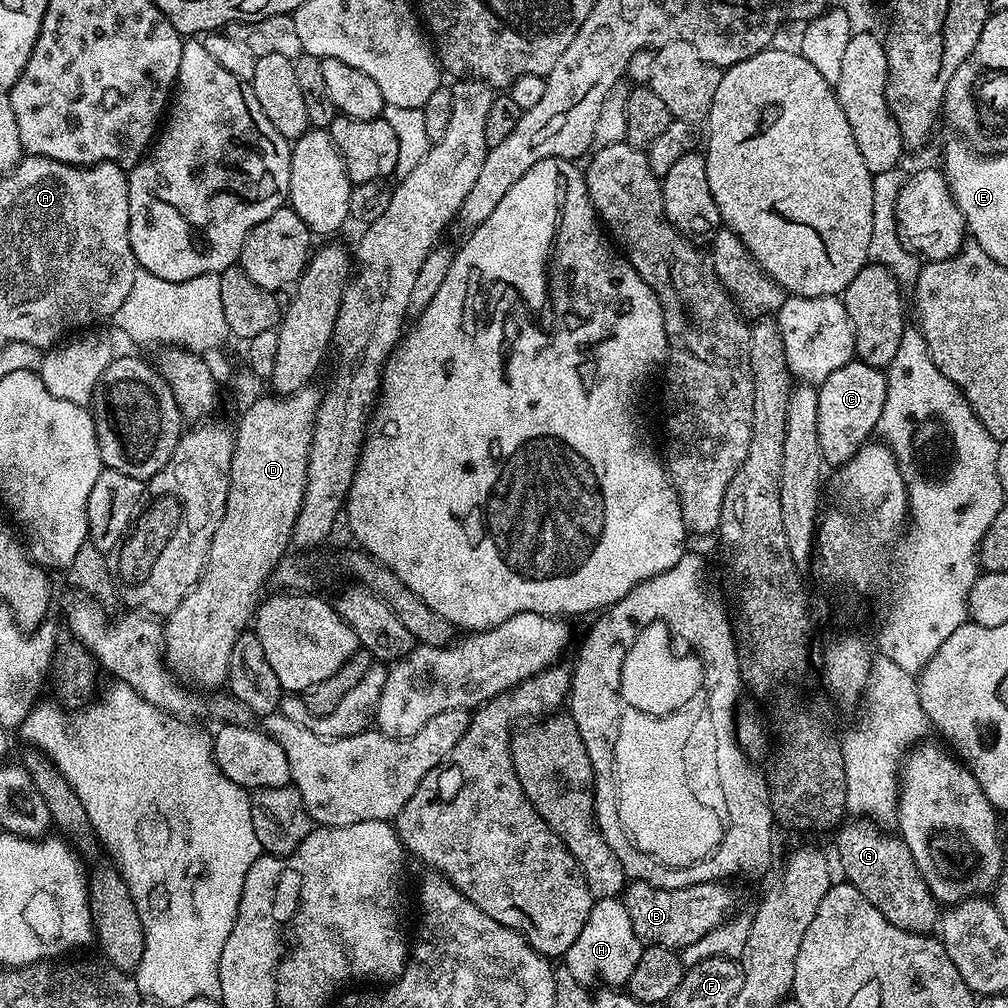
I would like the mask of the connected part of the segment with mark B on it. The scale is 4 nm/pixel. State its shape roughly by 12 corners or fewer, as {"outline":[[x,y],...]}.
{"outline":[[724,882],[659,888],[622,899],[641,945],[679,950],[733,915]]}

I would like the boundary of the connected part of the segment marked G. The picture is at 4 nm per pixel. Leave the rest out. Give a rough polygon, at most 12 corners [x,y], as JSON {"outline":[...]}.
{"outline":[[835,833],[843,879],[886,922],[931,933],[942,912],[899,835]]}

